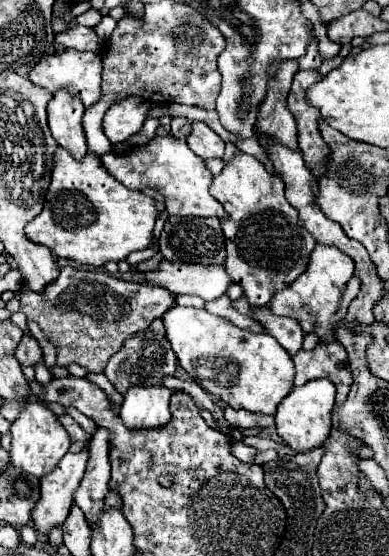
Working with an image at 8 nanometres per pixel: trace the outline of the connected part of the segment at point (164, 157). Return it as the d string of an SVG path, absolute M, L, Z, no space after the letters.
M173 135L167 137L155 137L145 147L133 147L127 153L115 153L103 155L105 169L127 189L139 189L145 191L147 187L159 191L165 199L165 209L169 217L219 217L223 219L225 209L223 205L211 197L209 183L213 179L211 171L207 169L205 161L189 149L185 139L177 139Z

